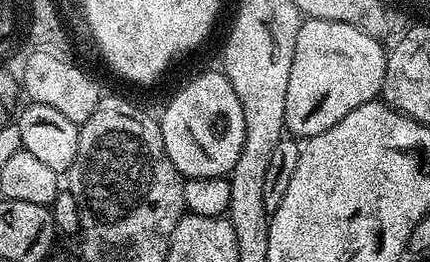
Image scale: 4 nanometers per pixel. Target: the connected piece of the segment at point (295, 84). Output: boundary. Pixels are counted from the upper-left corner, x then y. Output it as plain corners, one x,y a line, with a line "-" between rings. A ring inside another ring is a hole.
304,19
295,39
293,66
289,70
289,90
285,90
286,131
295,138
316,136
329,130
329,126
341,122
349,110
357,110
357,106
376,99
383,91
387,65
387,52
379,44
382,43
376,37
365,34
357,26
332,20

